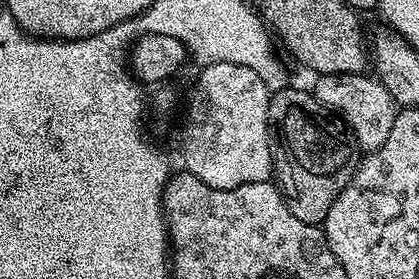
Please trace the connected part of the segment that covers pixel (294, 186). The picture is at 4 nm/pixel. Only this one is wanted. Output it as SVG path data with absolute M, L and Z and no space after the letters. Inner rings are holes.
M287 87L271 92L268 103L268 123L272 130L272 173L282 196L288 203L288 211L304 223L321 226L340 191L354 177L358 170L360 150L350 134L349 127L341 117L330 112L314 98L313 92Z

